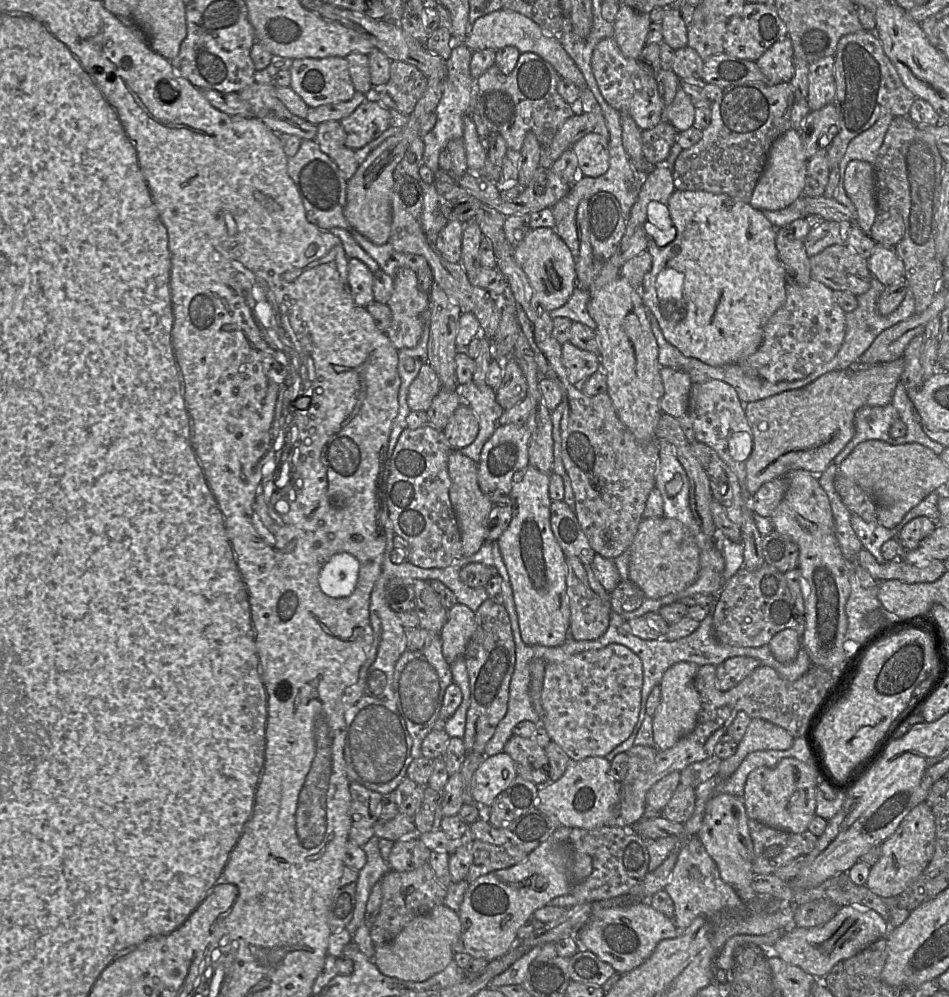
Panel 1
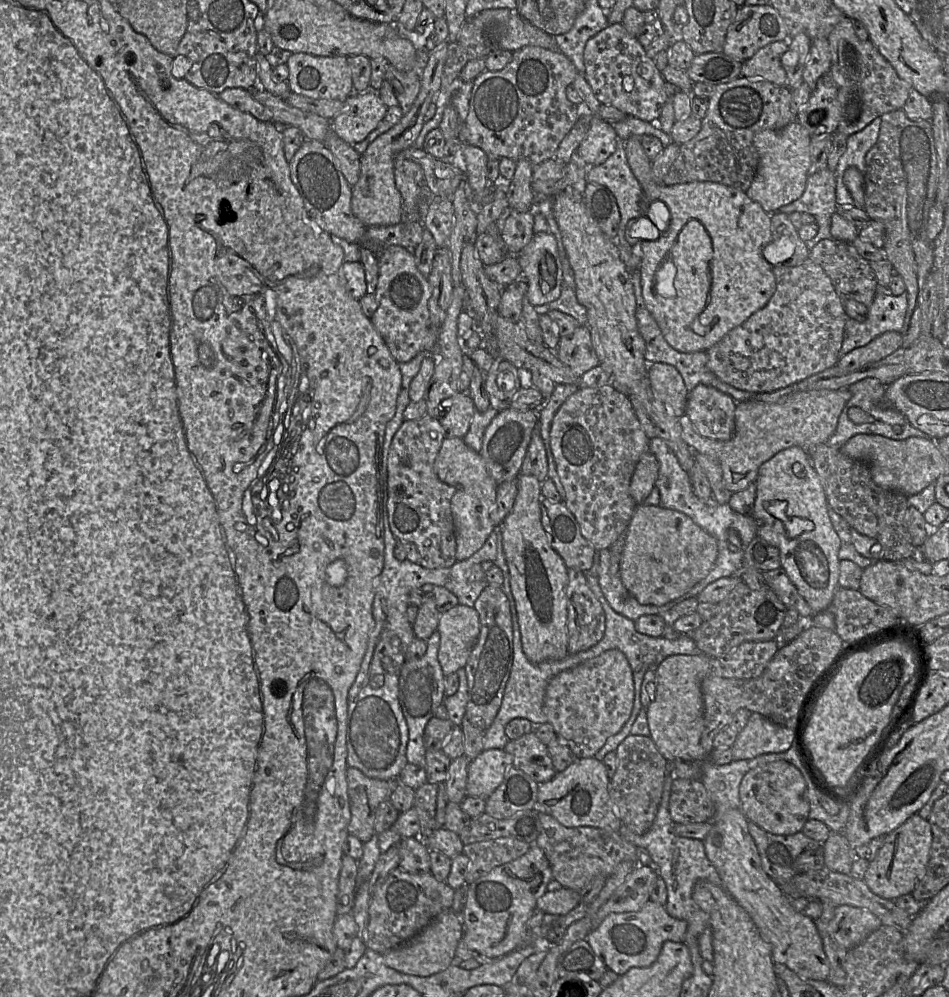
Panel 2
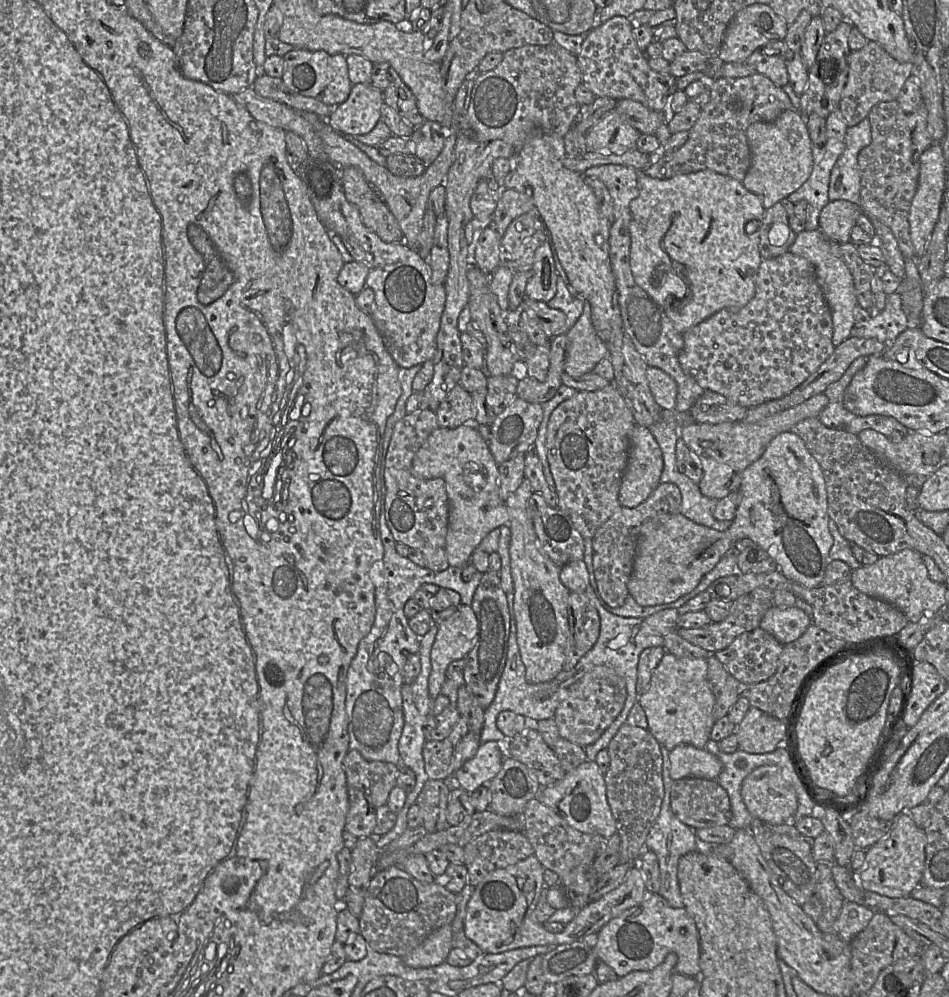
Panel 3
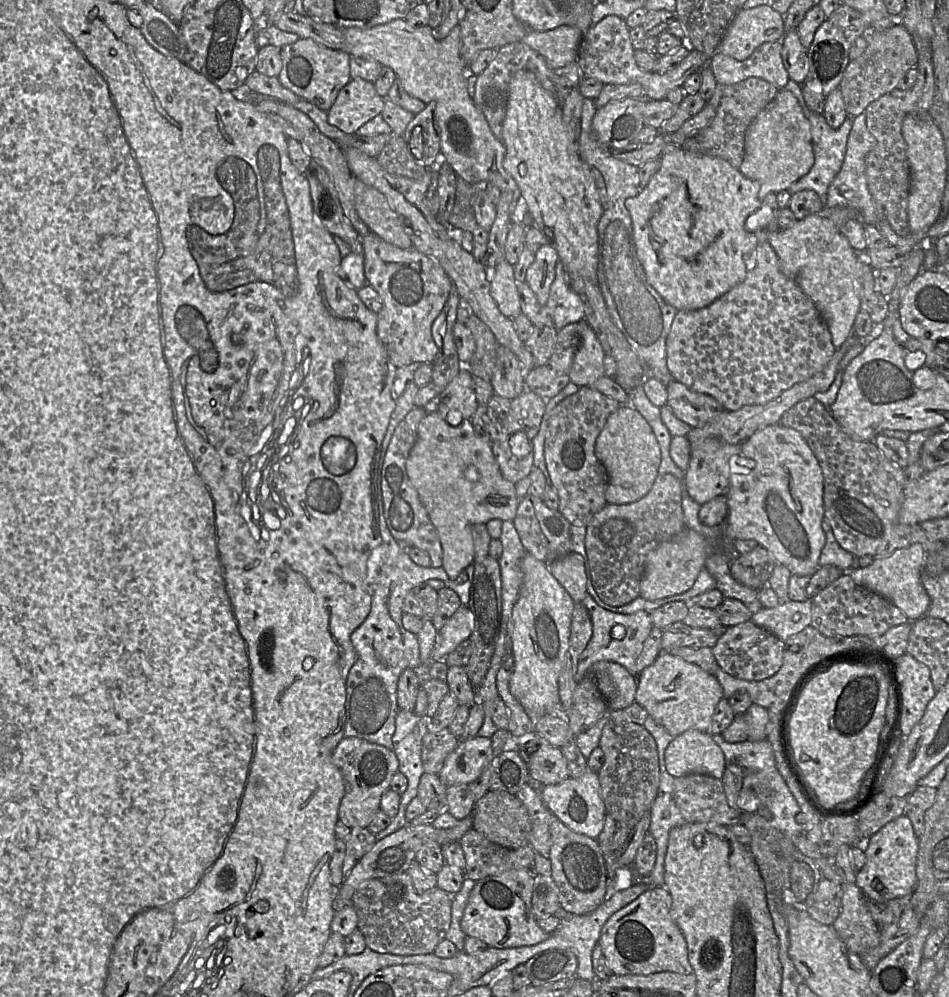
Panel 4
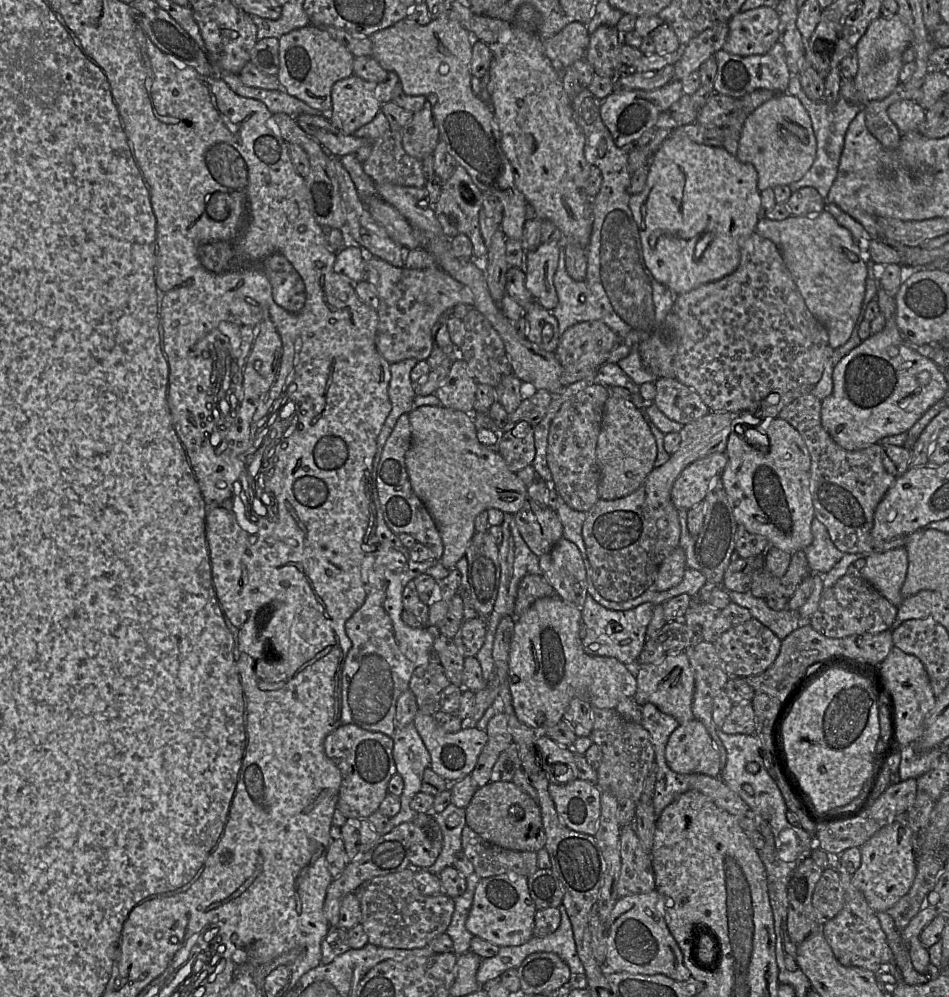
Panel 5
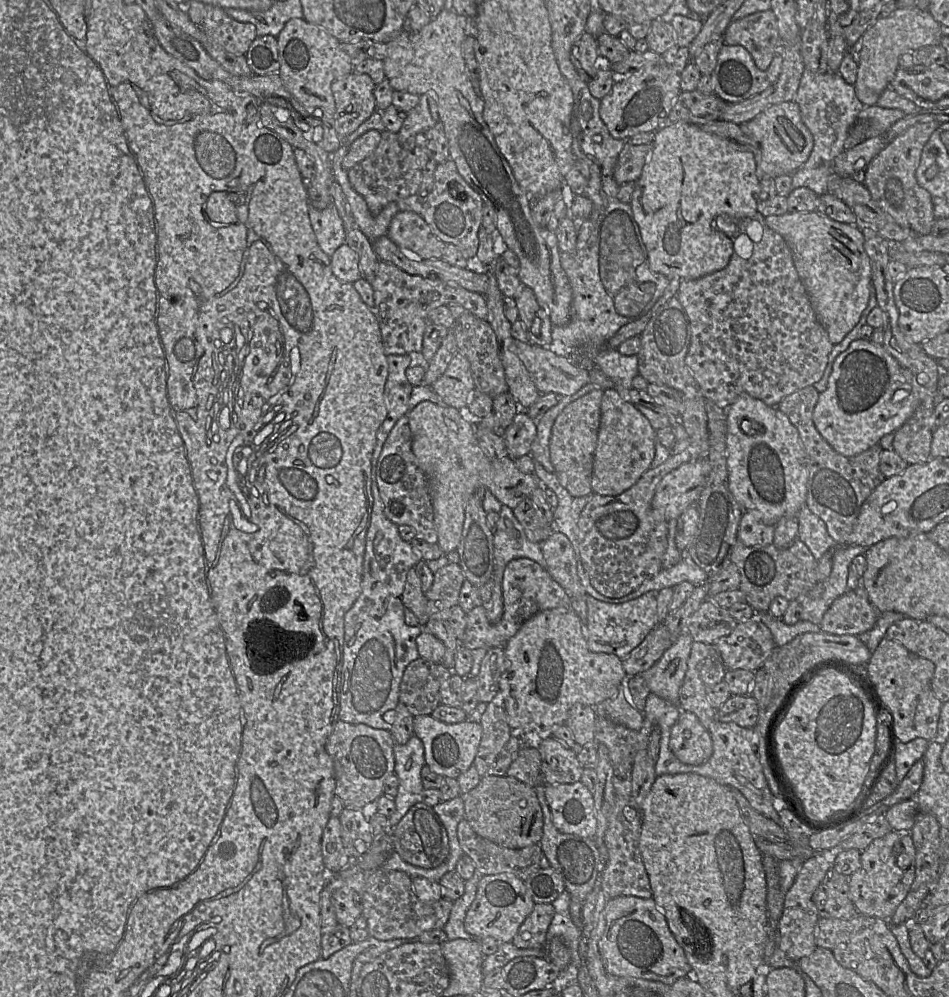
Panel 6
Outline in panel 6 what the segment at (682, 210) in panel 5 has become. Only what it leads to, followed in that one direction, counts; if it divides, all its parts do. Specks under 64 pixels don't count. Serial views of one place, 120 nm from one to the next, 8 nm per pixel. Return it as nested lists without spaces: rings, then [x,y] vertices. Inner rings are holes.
[[[689,123],[662,126],[655,132],[652,144],[651,154],[635,182],[630,201],[650,269],[668,279],[679,277],[681,280],[698,279],[724,269],[734,251],[734,238],[742,233],[736,223],[758,213],[757,206],[761,200],[756,155],[749,147],[705,132],[700,125]],[[718,216],[728,217],[734,222],[731,222],[731,227],[724,222],[722,225],[725,228],[719,228],[715,220]]]

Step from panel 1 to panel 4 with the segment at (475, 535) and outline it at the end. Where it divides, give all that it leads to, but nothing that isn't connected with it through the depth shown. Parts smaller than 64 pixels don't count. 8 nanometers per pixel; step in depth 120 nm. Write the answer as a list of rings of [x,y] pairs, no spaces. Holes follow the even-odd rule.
[[[431,410],[427,412],[427,414],[421,419],[417,426],[417,438],[415,441],[414,446],[412,447],[409,456],[405,463],[406,472],[408,479],[411,485],[417,491],[420,499],[424,503],[429,517],[435,526],[436,530],[438,531],[438,535],[440,538],[441,546],[442,546],[442,568],[446,571],[447,575],[451,580],[455,580],[458,574],[464,570],[467,566],[474,562],[474,543],[472,537],[472,527],[475,524],[483,523],[486,524],[491,519],[500,519],[501,521],[510,520],[512,521],[516,515],[519,498],[516,495],[515,491],[515,484],[506,480],[499,468],[497,460],[492,451],[492,444],[491,441],[479,434],[477,434],[474,430],[472,421],[469,419],[463,420],[459,425],[452,426],[448,424],[436,410]]]

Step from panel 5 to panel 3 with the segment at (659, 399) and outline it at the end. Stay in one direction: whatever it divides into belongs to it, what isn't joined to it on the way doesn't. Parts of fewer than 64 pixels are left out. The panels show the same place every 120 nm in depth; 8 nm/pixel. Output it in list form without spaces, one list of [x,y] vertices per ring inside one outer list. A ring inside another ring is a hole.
[[[705,390],[691,406],[688,420],[711,424],[741,421],[748,409],[732,402],[722,394]]]

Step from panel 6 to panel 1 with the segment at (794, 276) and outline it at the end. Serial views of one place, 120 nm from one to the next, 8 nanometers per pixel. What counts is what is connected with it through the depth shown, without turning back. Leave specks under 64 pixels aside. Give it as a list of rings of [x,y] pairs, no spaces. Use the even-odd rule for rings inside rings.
[[[811,279],[805,286],[786,284],[786,300],[764,327],[763,341],[758,350],[738,364],[746,374],[754,374],[769,382],[800,380],[815,369],[830,361],[840,349],[846,329],[845,312],[835,302],[833,290],[821,282]]]

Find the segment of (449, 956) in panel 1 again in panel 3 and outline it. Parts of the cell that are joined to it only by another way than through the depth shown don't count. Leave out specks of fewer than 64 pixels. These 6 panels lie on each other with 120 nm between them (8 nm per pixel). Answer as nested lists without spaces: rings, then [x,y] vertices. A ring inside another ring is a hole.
[[[452,924],[432,932],[417,948],[405,955],[403,962],[412,968],[428,968],[447,961],[452,950]]]

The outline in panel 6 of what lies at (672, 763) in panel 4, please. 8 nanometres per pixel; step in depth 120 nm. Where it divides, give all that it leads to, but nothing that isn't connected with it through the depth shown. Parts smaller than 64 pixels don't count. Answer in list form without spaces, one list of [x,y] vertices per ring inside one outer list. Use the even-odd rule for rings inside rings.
[[[681,711],[670,735],[670,749],[683,764],[702,765],[713,753],[710,733],[691,712]]]

